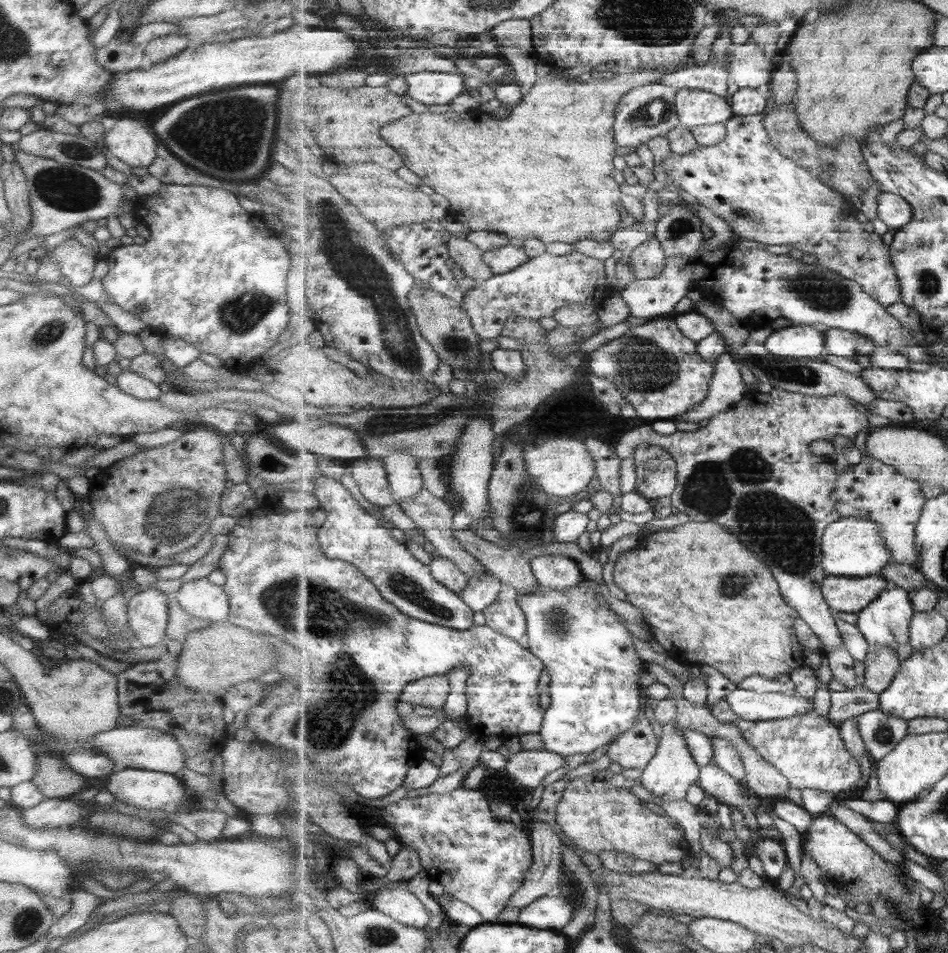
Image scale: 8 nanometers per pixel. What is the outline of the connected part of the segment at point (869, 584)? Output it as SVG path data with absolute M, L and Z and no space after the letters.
M880 575L869 577L827 576L822 591L833 610L860 613L892 584Z

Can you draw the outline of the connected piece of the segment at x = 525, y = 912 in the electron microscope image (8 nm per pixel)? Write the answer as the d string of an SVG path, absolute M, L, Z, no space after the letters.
M563 894L544 896L522 908L517 923L537 930L561 932L571 922L576 903L565 898Z

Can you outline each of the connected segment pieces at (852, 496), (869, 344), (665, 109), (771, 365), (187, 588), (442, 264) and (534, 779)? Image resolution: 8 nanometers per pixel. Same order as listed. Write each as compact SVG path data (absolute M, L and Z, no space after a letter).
M870 455L863 456L859 464L846 469L845 473L839 475L835 483L836 488L831 494L831 500L835 508L841 512L842 518L861 518L879 523L880 533L886 538L886 543L894 554L893 562L909 562L915 565L920 559L915 544L916 528L927 502L927 498L921 492L925 483L901 475L893 466Z
M829 328L825 334L827 354L855 358L855 356L871 355L878 349L877 343L867 336L841 328Z
M660 82L648 84L630 90L618 102L617 112L615 112L615 124L613 132L615 142L618 146L639 146L649 142L651 138L657 136L667 136L673 126L680 123L680 116L676 114L675 104L677 104L677 94L679 89L676 86L665 86Z
M748 338L746 343L741 346L731 348L728 346L728 352L735 359L735 362L747 366L754 376L761 382L767 382L773 388L782 388L789 392L800 392L811 396L831 396L844 394L860 403L870 403L878 398L878 394L866 384L865 379L858 374L841 370L833 363L820 361L819 359L802 358L781 358L771 354L764 342Z
M206 578L182 583L174 598L187 614L206 620L209 625L227 621L227 597L221 586L215 586Z
M437 219L424 223L415 223L393 228L380 229L387 245L406 269L416 278L419 285L429 285L429 288L456 300L461 306L465 293L480 284L480 281L465 276L459 283L453 276L453 270L447 266L449 260L449 242L452 233Z
M521 749L509 756L505 772L528 788L539 788L551 772L565 766L564 756L545 750Z

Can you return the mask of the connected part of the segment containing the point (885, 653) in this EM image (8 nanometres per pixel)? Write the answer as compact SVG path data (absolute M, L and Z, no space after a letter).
M871 646L864 660L864 685L873 692L885 692L902 669L902 661L894 648Z

